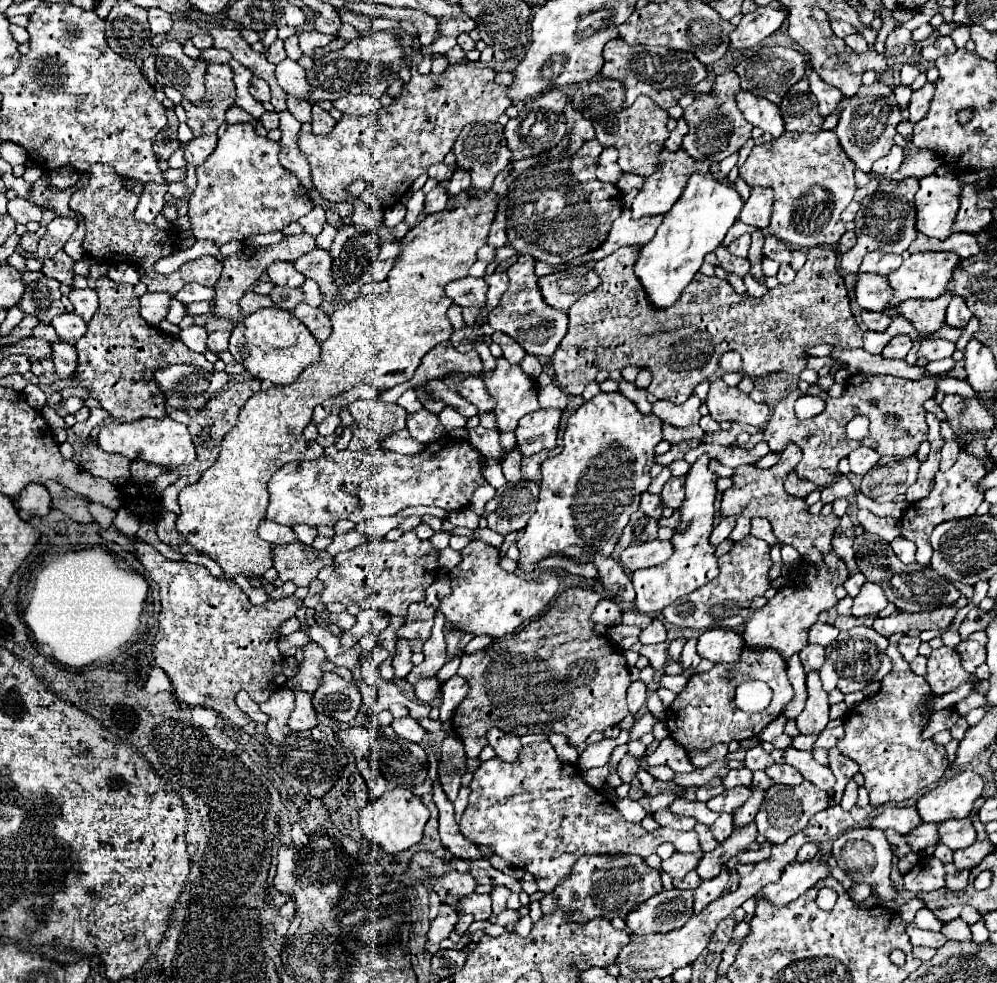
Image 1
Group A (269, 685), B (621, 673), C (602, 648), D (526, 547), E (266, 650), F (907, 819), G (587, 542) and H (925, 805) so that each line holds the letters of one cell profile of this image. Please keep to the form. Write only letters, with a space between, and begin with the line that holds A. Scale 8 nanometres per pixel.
A E
B C
D G
F
H

